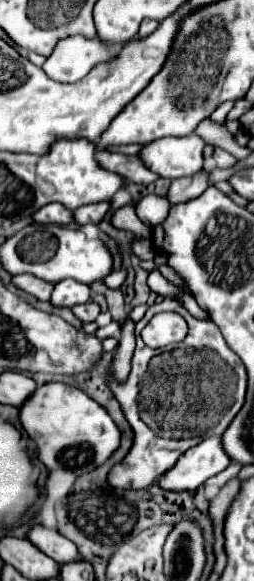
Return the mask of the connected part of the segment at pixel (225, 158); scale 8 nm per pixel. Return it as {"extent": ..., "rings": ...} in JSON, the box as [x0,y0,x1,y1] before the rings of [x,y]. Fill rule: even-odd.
{"extent":[214,148,238,168],"rings":[[[222,148],[214,150],[214,160],[216,160],[218,168],[232,168],[238,162],[238,158],[234,158],[230,152],[226,152]]]}

